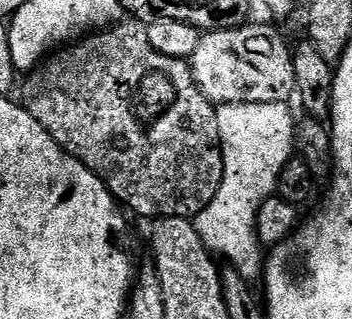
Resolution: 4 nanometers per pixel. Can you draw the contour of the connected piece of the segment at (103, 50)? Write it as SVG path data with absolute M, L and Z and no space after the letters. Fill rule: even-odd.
M125 19L110 28L100 30L76 43L70 44L68 47L62 48L60 51L54 52L48 60L38 65L36 69L32 70L32 72L24 78L24 81L26 80L25 86L21 89L19 101L20 104L24 105L25 110L49 132L51 139L55 139L55 143L59 143L59 147L66 149L72 157L83 162L96 177L101 178L101 182L108 187L122 206L128 207L130 210L133 208L141 217L153 217L152 219L187 217L193 219L196 218L198 213L201 213L209 206L211 199L215 199L215 195L219 191L221 180L225 174L217 114L213 111L205 113L204 107L206 108L206 106L203 104L203 98L200 92L196 91L188 94L188 98L184 102L184 106L180 112L170 116L164 116L163 119L152 122L148 128L146 128L142 122L138 121L135 112L135 98L138 89L141 87L141 81L144 80L146 74L148 74L151 69L151 62L154 60L154 57L155 54L149 42L148 24L136 19Z

